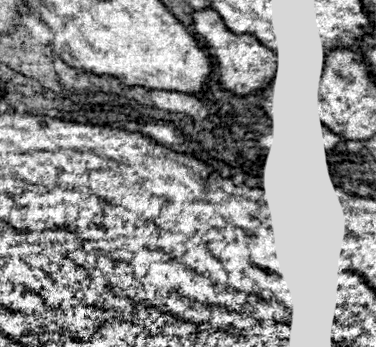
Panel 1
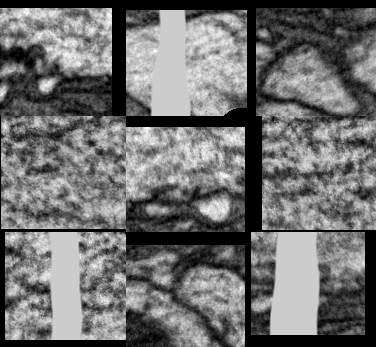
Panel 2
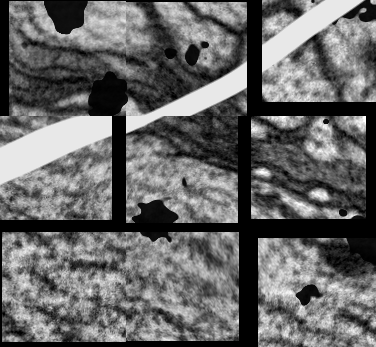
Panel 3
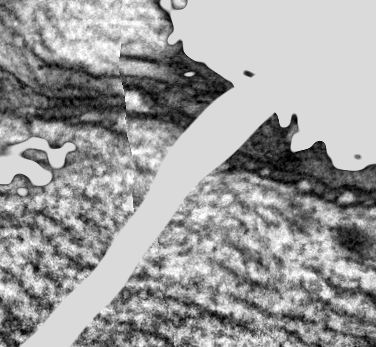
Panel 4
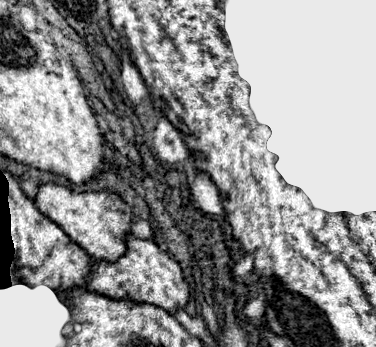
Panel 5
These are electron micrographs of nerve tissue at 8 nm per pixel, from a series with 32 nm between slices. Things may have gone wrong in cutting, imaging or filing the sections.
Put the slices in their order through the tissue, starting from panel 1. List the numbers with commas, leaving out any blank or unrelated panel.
1, 4, 3, 2, 5

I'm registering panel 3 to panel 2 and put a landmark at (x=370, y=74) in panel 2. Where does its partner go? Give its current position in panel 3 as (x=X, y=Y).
(x=126, y=10)

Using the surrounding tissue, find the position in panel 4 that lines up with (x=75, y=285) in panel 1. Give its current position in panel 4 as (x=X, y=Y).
(x=60, y=274)

